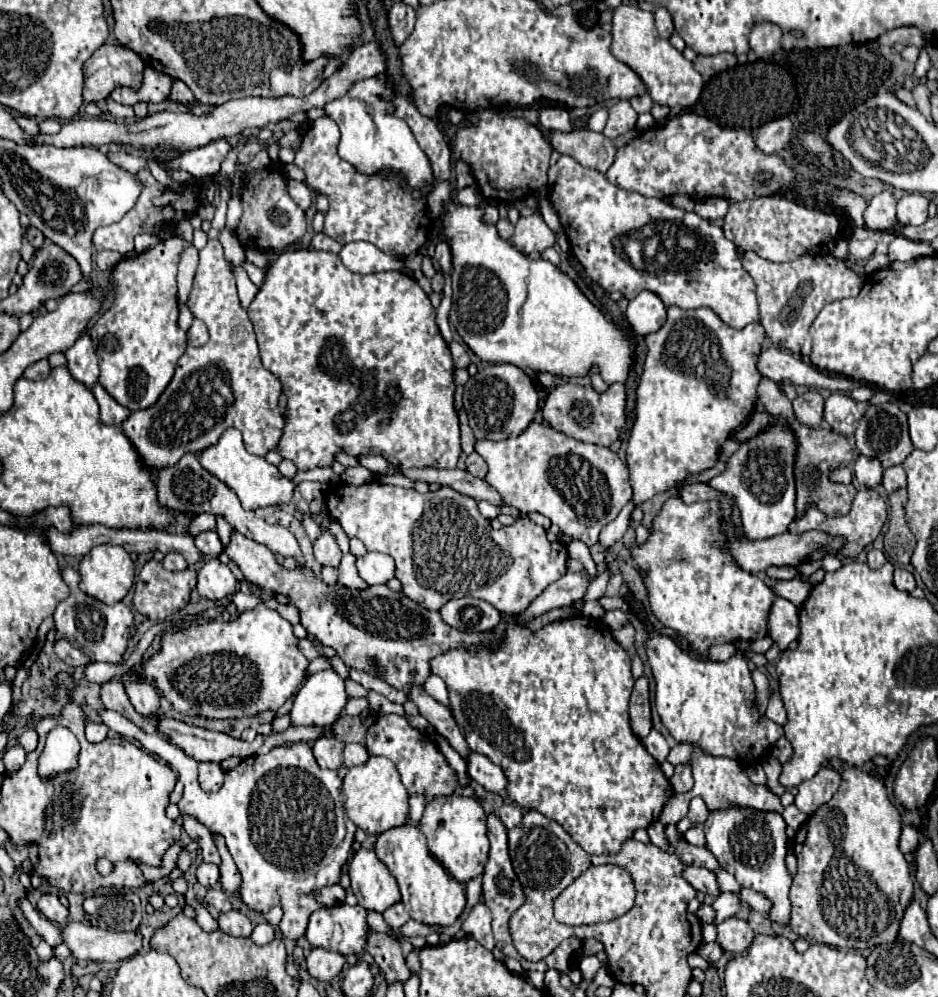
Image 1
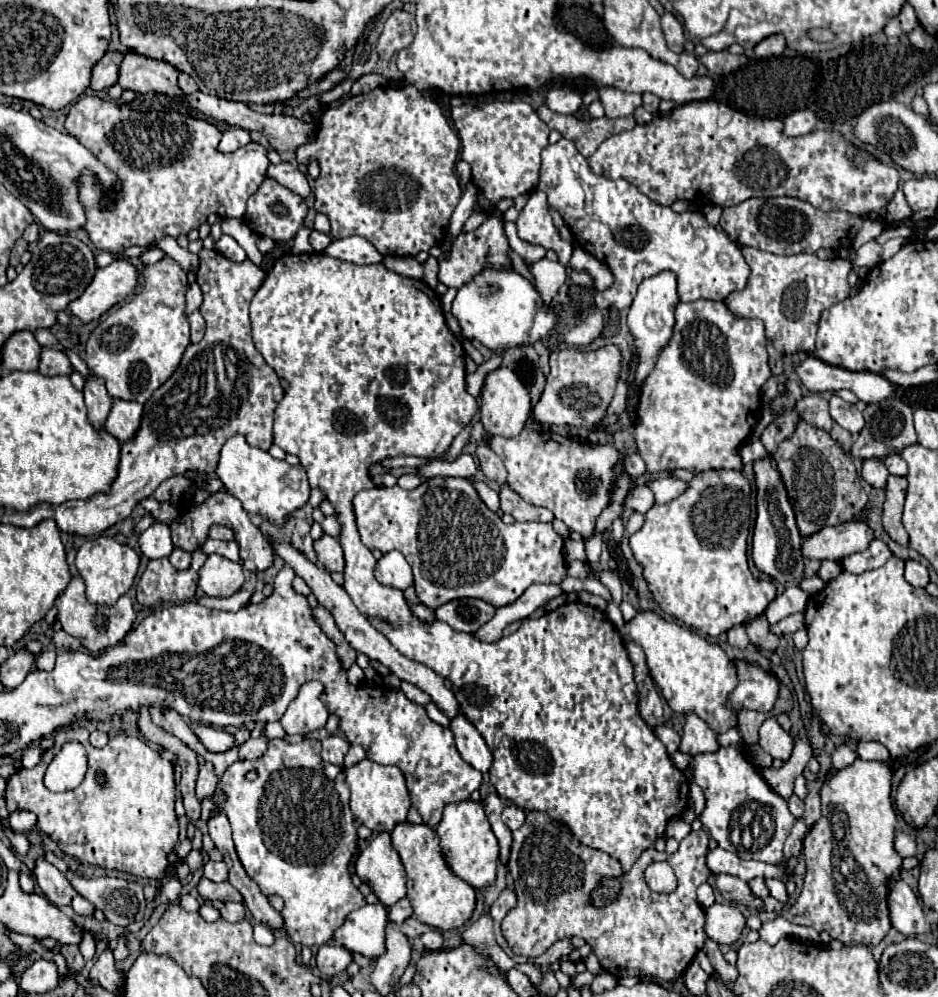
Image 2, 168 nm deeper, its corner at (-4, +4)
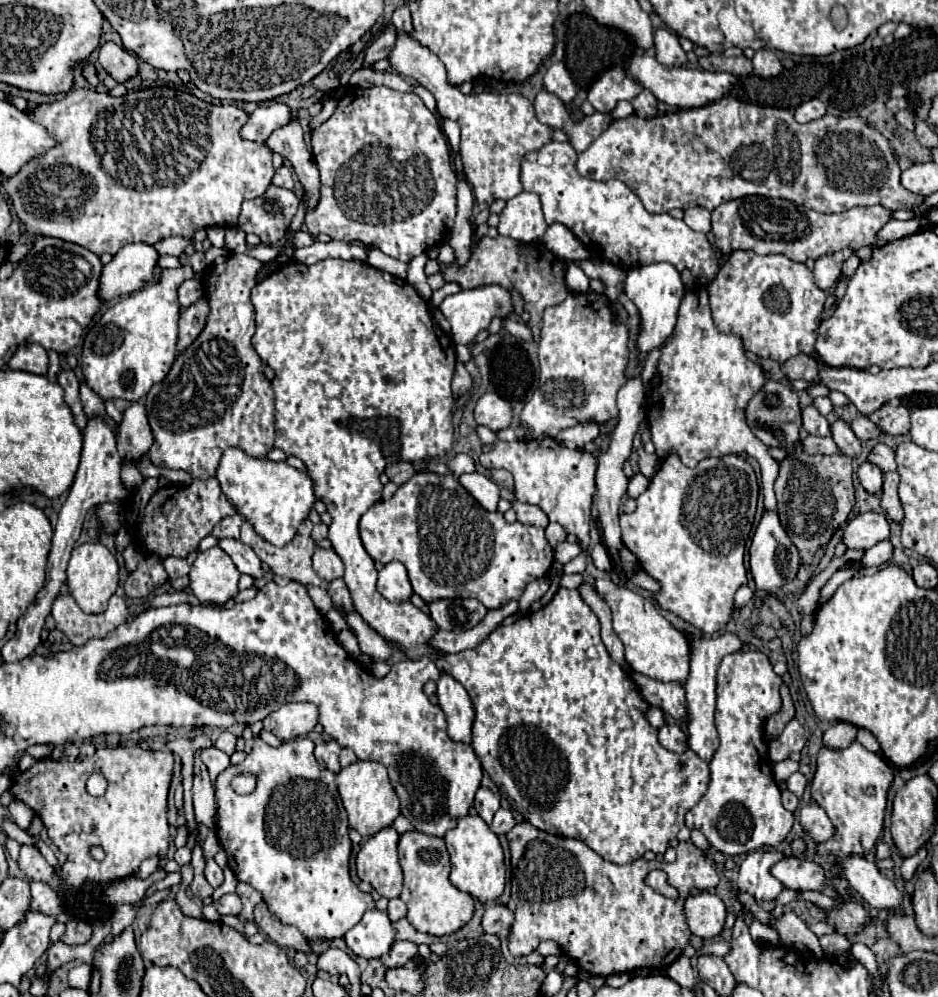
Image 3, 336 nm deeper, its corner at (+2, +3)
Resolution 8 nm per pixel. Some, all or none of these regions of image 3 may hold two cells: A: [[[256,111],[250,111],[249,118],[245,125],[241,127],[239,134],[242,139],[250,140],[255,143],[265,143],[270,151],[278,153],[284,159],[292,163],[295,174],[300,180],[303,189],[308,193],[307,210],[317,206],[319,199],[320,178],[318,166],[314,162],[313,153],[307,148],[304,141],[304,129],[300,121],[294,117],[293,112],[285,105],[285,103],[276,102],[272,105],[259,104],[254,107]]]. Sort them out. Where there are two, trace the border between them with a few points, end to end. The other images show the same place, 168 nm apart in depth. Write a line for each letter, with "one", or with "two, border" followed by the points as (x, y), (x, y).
A: two, border (294, 117), (275, 129), (265, 142)

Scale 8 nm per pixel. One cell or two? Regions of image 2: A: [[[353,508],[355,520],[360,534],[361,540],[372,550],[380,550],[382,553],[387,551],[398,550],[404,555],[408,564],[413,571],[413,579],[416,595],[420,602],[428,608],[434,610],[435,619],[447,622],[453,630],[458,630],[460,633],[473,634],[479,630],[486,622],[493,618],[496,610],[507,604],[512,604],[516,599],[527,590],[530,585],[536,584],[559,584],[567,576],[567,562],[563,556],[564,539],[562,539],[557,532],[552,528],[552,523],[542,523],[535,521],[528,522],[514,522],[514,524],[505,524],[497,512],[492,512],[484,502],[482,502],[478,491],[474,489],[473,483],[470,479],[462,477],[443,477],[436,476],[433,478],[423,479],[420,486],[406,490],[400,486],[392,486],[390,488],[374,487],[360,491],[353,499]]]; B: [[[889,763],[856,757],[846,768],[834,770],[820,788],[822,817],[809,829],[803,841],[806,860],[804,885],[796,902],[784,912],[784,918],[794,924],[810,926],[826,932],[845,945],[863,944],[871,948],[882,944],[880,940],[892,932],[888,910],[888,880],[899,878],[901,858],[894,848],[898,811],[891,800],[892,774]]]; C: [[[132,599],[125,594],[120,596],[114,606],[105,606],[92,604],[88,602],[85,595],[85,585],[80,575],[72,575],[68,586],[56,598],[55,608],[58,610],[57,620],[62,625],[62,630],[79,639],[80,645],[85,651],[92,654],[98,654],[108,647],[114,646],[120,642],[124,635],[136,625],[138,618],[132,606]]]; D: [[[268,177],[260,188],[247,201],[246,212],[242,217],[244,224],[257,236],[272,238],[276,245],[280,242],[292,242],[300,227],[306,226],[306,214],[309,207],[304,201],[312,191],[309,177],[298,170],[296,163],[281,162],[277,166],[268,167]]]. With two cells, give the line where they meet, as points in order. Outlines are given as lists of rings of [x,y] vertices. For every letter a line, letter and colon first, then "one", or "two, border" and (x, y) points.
A: two, border (497, 608), (483, 599), (461, 597), (446, 601), (433, 609)
B: one
C: one
D: two, border (268, 177), (275, 179), (305, 198)

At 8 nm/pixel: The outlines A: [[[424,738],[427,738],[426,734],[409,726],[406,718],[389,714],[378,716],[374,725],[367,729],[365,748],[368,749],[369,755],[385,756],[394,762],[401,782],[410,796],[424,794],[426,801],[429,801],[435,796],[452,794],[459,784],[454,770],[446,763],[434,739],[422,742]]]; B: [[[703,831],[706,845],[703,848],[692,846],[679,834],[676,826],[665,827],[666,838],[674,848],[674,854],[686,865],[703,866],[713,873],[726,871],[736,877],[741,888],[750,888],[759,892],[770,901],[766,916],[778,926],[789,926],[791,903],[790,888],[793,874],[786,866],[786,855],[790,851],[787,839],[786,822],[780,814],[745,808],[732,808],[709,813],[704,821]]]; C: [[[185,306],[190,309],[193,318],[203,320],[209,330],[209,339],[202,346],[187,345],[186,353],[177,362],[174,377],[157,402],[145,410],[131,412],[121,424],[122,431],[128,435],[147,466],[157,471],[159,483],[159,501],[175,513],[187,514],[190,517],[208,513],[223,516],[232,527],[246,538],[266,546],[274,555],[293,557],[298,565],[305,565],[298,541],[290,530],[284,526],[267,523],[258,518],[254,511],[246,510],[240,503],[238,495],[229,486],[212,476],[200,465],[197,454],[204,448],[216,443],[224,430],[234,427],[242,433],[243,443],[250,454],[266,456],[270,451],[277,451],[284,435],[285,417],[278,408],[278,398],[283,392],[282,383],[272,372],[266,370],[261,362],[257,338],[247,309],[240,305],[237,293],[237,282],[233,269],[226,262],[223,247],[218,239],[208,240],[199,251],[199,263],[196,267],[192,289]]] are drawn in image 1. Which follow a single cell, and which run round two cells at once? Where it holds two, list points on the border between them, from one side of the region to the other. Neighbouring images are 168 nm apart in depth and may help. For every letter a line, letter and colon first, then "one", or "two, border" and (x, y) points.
A: one
B: two, border (704, 847), (715, 857), (721, 870)
C: two, border (196, 455), (187, 452), (177, 462), (162, 466), (158, 471)

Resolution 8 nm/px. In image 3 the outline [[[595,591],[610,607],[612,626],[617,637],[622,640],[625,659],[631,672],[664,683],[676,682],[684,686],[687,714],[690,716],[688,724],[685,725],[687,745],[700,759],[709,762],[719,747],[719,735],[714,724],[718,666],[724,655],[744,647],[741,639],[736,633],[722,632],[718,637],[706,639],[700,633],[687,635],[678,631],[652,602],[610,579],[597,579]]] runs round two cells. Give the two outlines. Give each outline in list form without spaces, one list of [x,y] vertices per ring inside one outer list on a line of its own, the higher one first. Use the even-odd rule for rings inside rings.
[[[597,579],[595,591],[610,607],[612,626],[617,637],[622,640],[626,662],[631,672],[635,672],[664,683],[685,685],[690,675],[691,645],[689,636],[678,631],[668,619],[665,619],[652,602],[638,592],[621,587],[610,579]]]
[[[722,632],[718,637],[706,639],[700,633],[689,634],[691,645],[690,675],[684,686],[687,714],[690,719],[685,725],[687,745],[700,759],[709,762],[719,747],[719,735],[714,724],[716,705],[716,674],[724,655],[737,652],[744,647],[736,633]]]

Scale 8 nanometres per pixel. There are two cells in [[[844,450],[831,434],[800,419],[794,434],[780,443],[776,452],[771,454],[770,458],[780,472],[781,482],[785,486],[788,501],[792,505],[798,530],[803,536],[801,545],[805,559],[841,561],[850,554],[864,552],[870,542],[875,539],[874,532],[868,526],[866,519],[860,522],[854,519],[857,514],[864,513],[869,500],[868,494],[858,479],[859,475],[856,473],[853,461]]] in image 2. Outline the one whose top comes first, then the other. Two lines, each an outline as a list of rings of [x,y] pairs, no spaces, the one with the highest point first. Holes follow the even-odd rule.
[[[800,419],[794,434],[778,445],[771,460],[780,472],[800,535],[808,538],[827,526],[836,526],[864,513],[868,494],[862,488],[851,457],[831,434]]]
[[[853,519],[840,525],[827,526],[803,538],[802,555],[805,559],[841,561],[850,554],[864,552],[875,539],[868,525],[866,519],[860,522]]]

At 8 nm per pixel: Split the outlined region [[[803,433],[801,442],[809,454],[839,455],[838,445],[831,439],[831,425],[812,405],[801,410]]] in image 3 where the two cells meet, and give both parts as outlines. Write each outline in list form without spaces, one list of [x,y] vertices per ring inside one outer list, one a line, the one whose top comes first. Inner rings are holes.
[[[812,405],[801,410],[803,433],[818,437],[831,436],[831,425],[828,420]]]
[[[802,433],[801,438],[804,450],[809,454],[822,454],[822,455],[839,455],[842,451],[839,451],[838,445],[834,442],[834,439],[829,437],[818,437],[810,434]]]

